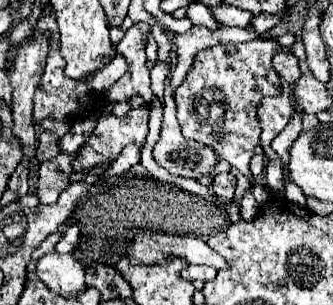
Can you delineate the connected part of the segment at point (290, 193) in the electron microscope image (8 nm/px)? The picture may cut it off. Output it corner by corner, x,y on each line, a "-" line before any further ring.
285,172
285,176
283,176
283,182
285,182
285,198
287,198
289,202
299,204
299,206
303,206
303,208
305,208
305,196
303,196
303,192
301,192
301,190
297,190
297,188
295,188
295,184
287,178
287,172

